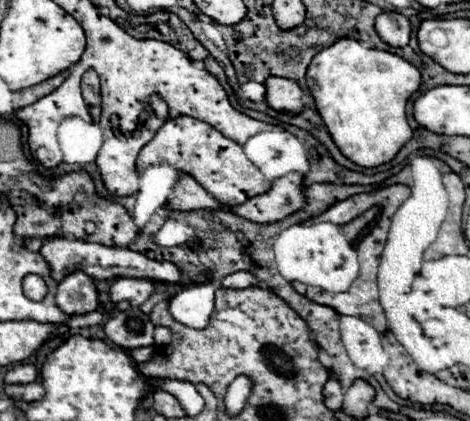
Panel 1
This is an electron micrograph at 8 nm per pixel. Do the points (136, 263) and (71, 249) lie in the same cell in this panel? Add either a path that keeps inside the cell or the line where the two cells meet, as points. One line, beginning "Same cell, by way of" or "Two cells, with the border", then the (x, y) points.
Same cell, by way of (73, 247)

